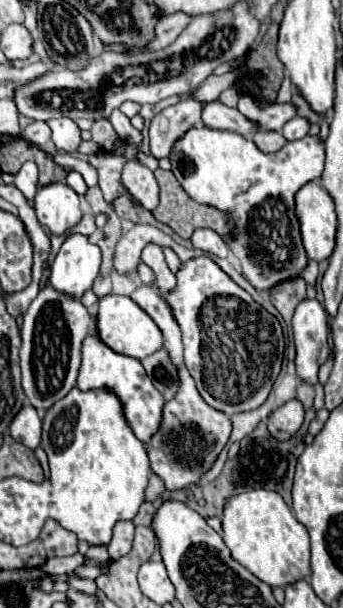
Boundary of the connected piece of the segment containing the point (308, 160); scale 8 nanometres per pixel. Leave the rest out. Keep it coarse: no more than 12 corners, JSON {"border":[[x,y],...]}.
{"border":[[193,126],[171,172],[231,212],[229,246],[265,292],[301,276],[293,196],[323,172],[325,142],[265,154]]}

